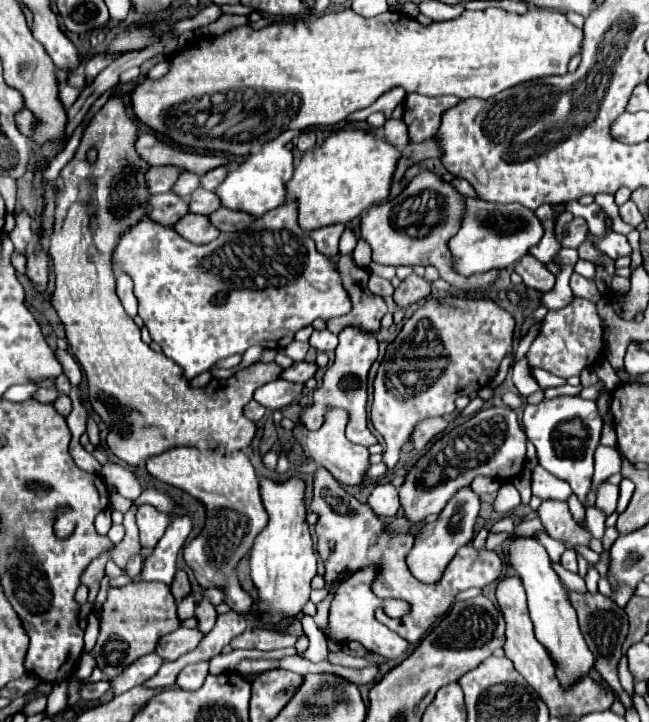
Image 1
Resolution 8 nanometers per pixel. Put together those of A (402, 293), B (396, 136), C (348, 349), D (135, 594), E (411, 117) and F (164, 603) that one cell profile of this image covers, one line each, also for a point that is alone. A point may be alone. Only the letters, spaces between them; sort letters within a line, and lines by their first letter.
A
B
C
D F
E

